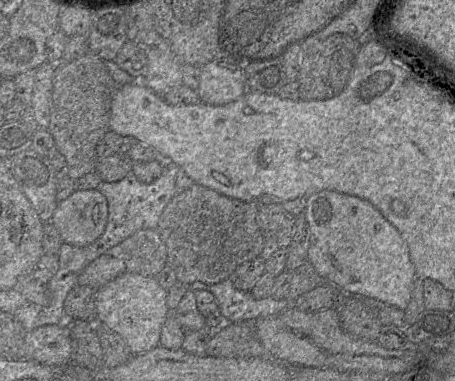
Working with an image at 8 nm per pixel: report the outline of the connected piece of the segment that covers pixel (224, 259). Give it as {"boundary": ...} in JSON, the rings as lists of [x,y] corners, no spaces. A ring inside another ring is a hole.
{"boundary":[[[195,183],[182,193],[177,193],[164,208],[157,227],[166,245],[167,264],[175,272],[177,281],[186,285],[195,281],[219,283],[229,278],[239,265],[260,257],[266,236],[257,223],[258,210],[256,203],[234,199]]]}

